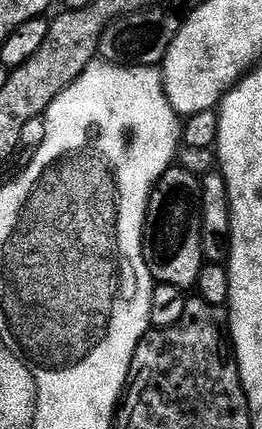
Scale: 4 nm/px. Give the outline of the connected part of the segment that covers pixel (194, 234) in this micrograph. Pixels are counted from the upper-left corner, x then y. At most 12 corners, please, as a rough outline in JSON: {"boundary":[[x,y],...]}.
{"boundary":[[197,174],[152,186],[144,258],[153,282],[185,291],[206,264]]}

